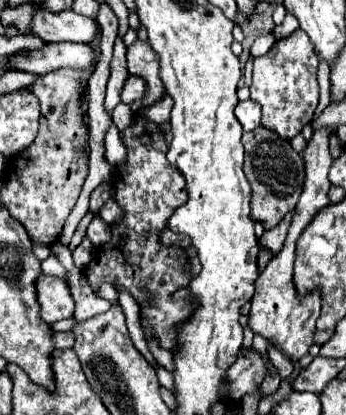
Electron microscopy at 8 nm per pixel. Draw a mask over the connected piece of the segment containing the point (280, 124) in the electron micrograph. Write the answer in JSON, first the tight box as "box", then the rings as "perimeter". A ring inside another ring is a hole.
{"box":[251,29,319,139],"perimeter":[[[297,29],[287,39],[275,41],[267,55],[253,59],[251,99],[263,107],[263,127],[279,133],[285,139],[291,139],[299,135],[305,125],[311,123],[319,103],[317,65],[319,59],[313,51],[313,45],[301,29]]]}

